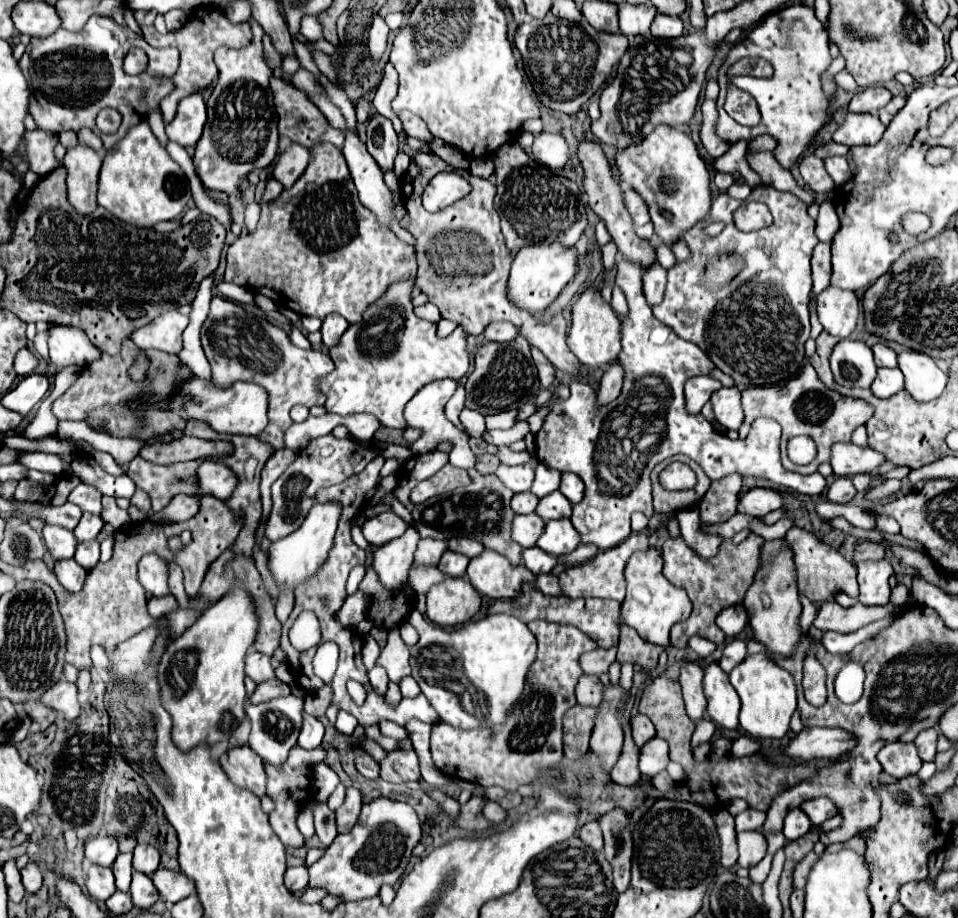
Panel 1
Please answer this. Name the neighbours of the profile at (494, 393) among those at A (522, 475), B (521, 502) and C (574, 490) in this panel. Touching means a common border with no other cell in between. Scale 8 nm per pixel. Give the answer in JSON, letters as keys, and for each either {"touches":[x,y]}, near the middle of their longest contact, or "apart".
{"A":"apart","B":"apart","C":"apart"}

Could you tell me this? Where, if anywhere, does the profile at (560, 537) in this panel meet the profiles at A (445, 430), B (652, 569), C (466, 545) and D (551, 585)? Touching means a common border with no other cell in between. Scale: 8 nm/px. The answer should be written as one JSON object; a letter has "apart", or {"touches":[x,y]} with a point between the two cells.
{"A":"apart","B":"apart","C":"apart","D":"apart"}

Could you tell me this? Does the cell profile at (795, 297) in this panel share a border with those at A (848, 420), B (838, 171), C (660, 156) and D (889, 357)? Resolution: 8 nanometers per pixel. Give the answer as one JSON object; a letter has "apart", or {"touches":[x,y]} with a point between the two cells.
{"A":{"touches":[776,385]},"B":"apart","C":{"touches":[701,219]},"D":"apart"}

